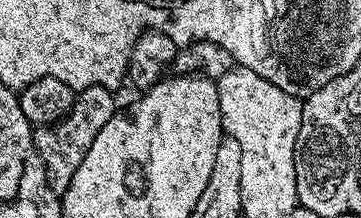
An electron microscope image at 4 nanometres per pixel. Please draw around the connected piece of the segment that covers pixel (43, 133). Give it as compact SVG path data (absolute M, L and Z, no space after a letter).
M93 85L81 90L74 98L74 105L69 115L55 125L44 125L34 129L34 146L44 163L46 172L46 184L52 187L52 191L61 195L68 183L72 183L72 175L76 175L76 167L84 163L84 155L88 155L88 147L92 147L92 139L100 135L104 123L112 119L116 112L114 106L115 94L109 89Z

